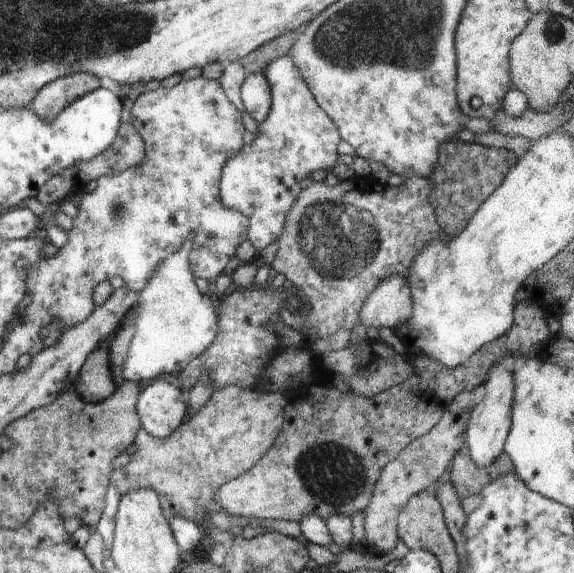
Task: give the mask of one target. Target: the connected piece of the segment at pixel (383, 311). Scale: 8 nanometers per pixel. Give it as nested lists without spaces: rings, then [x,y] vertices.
[[[390,276],[371,293],[361,309],[365,328],[401,330],[412,316],[412,299],[408,279]]]

